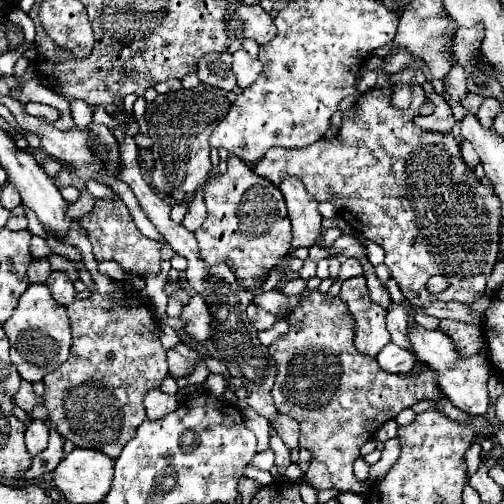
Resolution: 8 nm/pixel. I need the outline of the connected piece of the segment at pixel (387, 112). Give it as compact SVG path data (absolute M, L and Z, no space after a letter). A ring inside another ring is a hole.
M403 70L389 76L389 84L409 84L413 92L413 102L409 108L399 110L391 104L393 90L381 88L365 92L353 108L343 112L343 124L335 140L319 140L307 148L271 148L253 170L277 184L285 176L297 176L313 194L315 200L329 200L335 204L337 214L351 224L353 230L363 234L369 242L379 244L385 250L385 266L391 272L391 278L399 284L399 290L413 306L429 304L429 300L443 302L461 302L473 304L485 292L487 278L499 258L501 244L501 204L491 186L483 186L475 176L475 170L469 168L461 156L461 146L453 134L421 130L413 118L419 116L427 96L423 88L415 82L413 70ZM435 274L441 274L449 280L449 288L431 294L427 290L427 280Z

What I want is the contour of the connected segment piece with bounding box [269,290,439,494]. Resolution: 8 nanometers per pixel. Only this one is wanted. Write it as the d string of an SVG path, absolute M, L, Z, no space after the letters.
M317 290L305 296L285 320L289 322L289 332L269 346L277 362L273 400L281 414L299 422L299 448L307 448L313 456L305 482L315 488L365 494L369 482L359 482L353 474L359 448L375 436L383 422L393 420L401 410L411 408L419 400L437 400L435 374L427 366L423 372L407 376L383 372L375 358L355 350L351 316L345 304Z

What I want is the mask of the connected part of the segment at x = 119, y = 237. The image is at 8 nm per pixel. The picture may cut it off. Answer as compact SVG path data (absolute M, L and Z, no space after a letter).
M117 198L113 202L97 200L95 210L91 214L83 216L83 226L89 232L95 260L117 260L125 272L133 272L133 274L139 274L139 276L157 274L161 270L159 252L161 252L163 244L145 238L137 230L135 222L129 214L129 208L125 206L125 202L121 198Z

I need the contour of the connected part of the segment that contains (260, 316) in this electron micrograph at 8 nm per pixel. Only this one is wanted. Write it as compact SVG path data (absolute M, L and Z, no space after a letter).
M251 304L251 306L247 308L247 318L249 318L249 322L251 322L257 330L269 330L269 328L275 324L275 318L273 318L267 310L263 310L261 306L257 306L257 304Z

